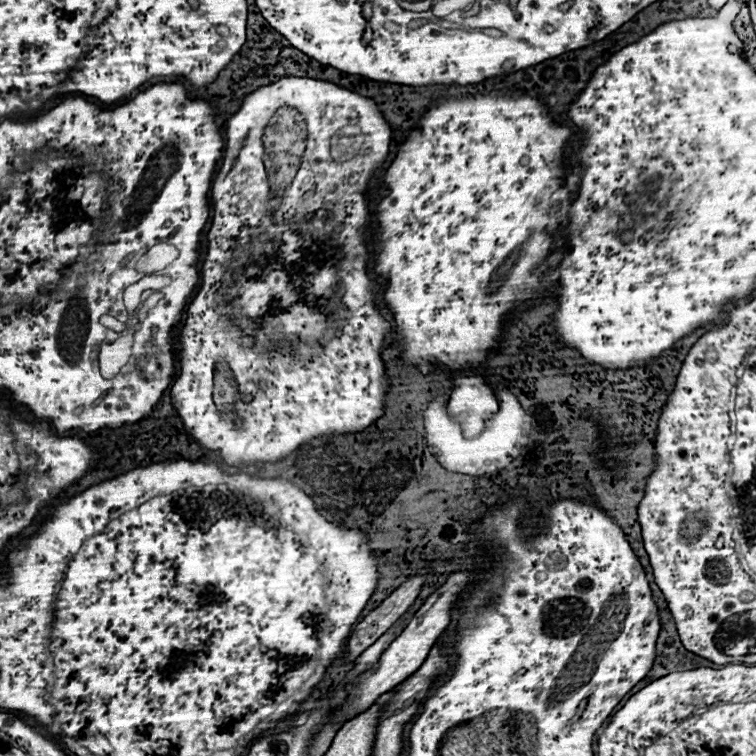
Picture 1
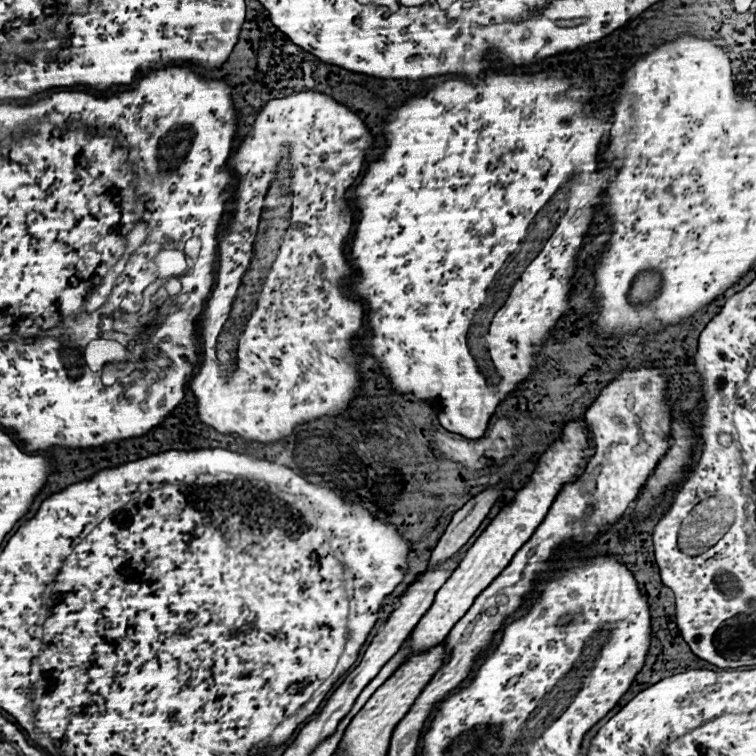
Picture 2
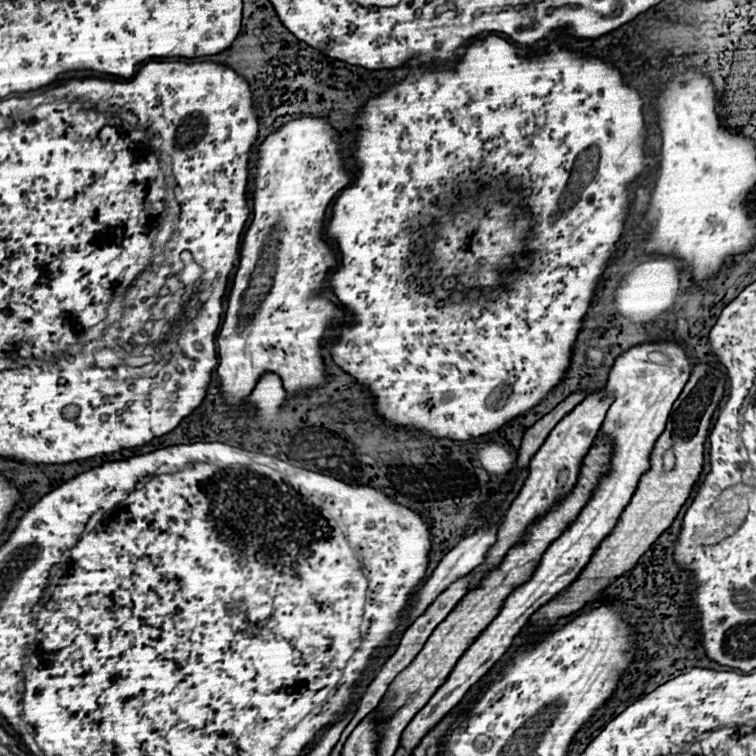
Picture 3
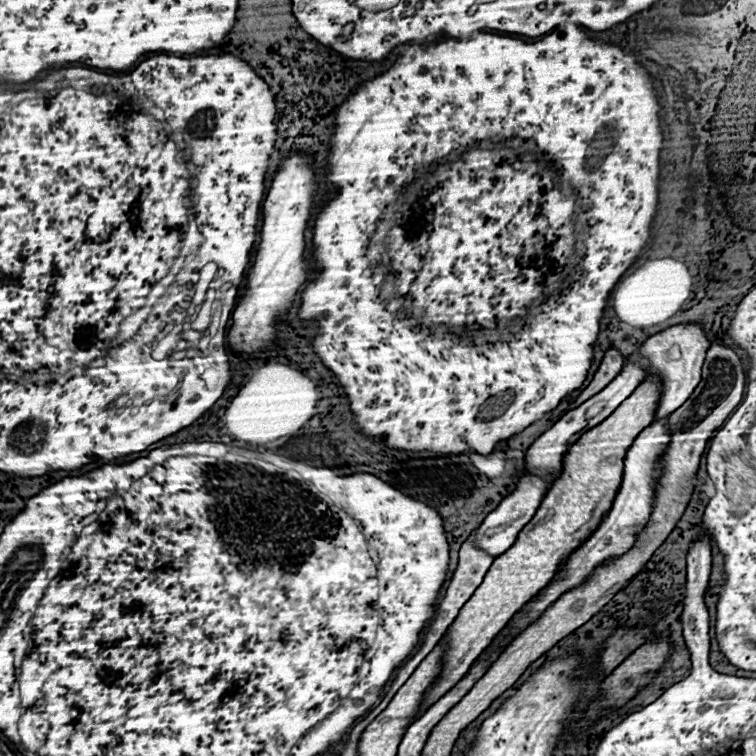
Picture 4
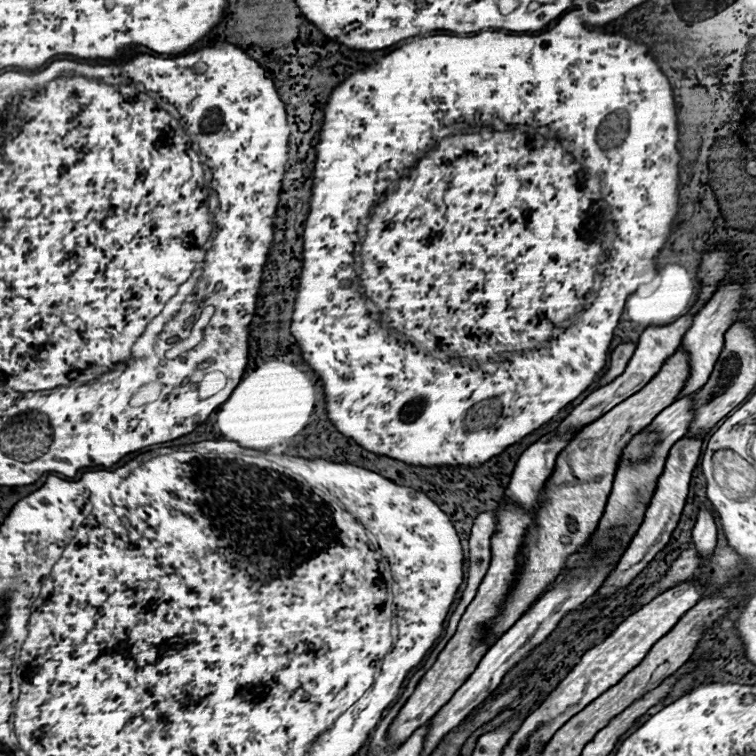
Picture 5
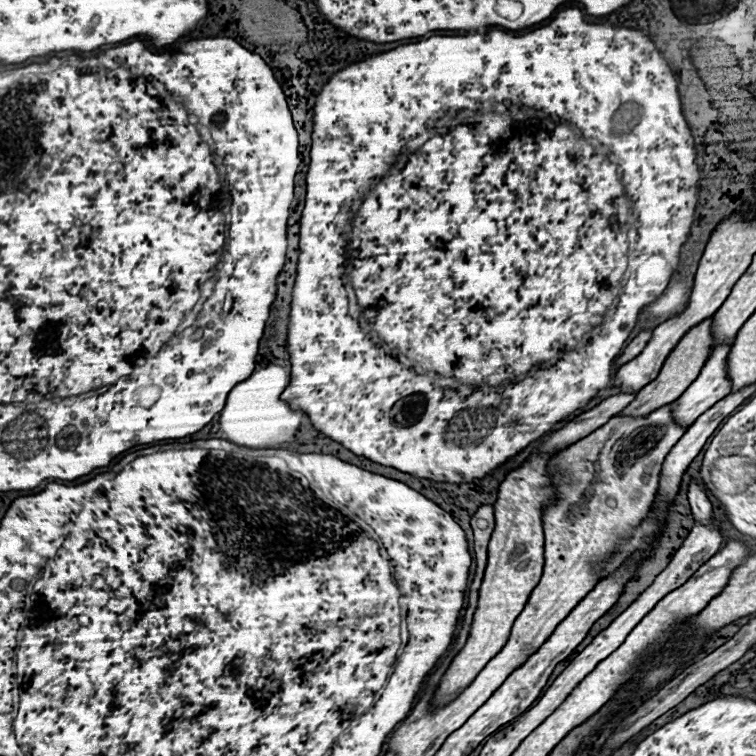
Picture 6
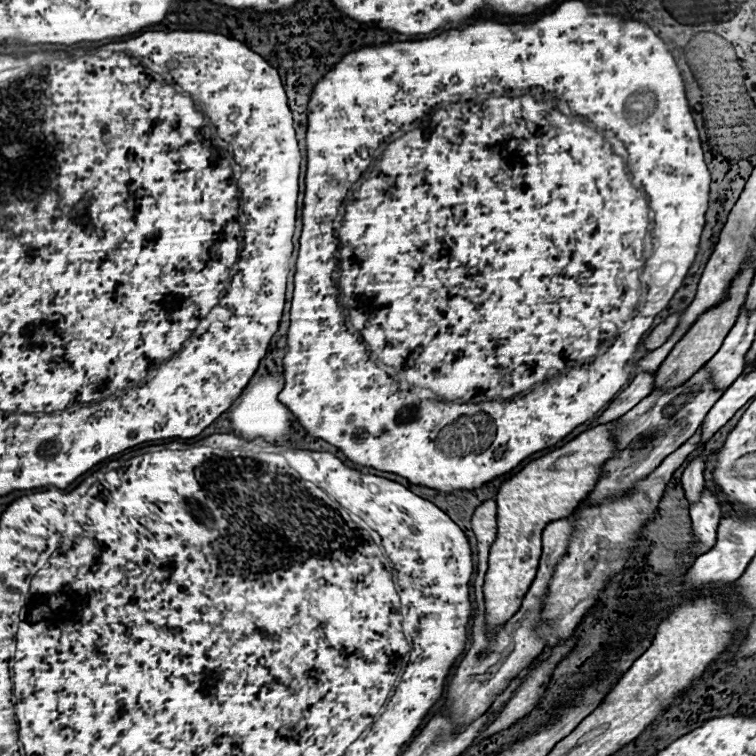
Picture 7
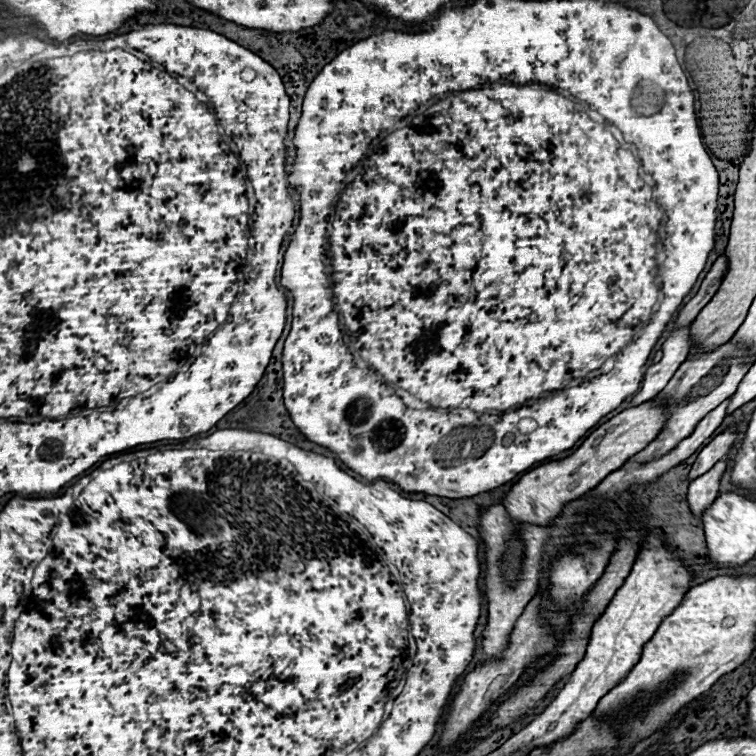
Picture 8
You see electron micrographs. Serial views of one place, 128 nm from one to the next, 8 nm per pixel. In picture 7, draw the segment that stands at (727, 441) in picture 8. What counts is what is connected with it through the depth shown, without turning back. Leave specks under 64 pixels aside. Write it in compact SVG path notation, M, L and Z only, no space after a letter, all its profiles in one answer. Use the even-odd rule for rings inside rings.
M696 458L682 474L682 486L688 502L698 502L704 490L704 458Z

